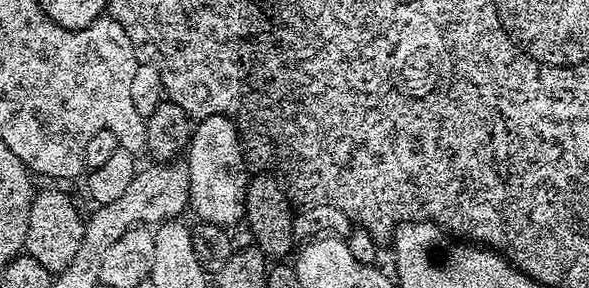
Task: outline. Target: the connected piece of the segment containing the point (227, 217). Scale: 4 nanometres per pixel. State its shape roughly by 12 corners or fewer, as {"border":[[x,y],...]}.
{"border":[[208,115],[184,152],[189,210],[234,229],[247,164],[234,120]]}

